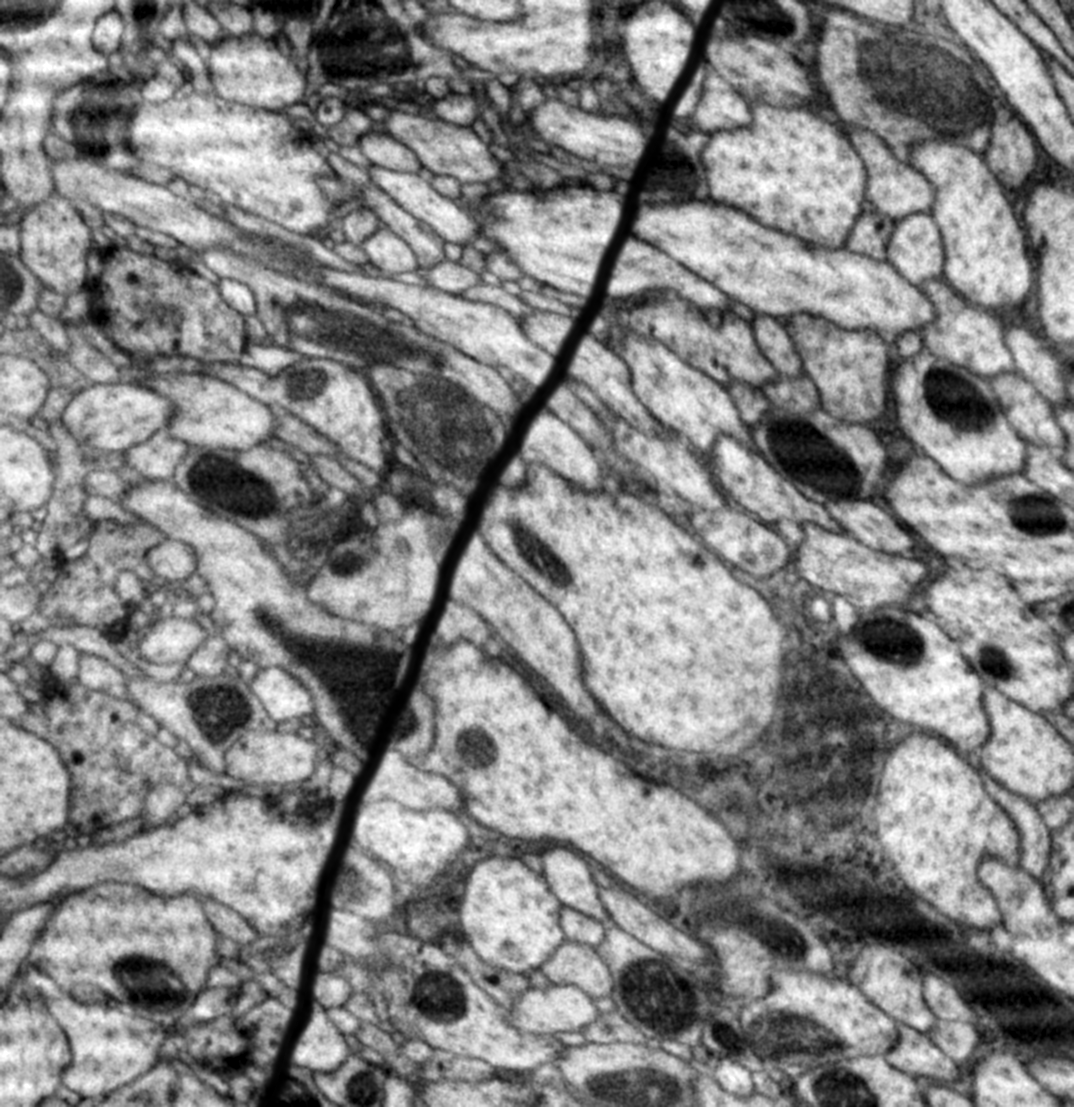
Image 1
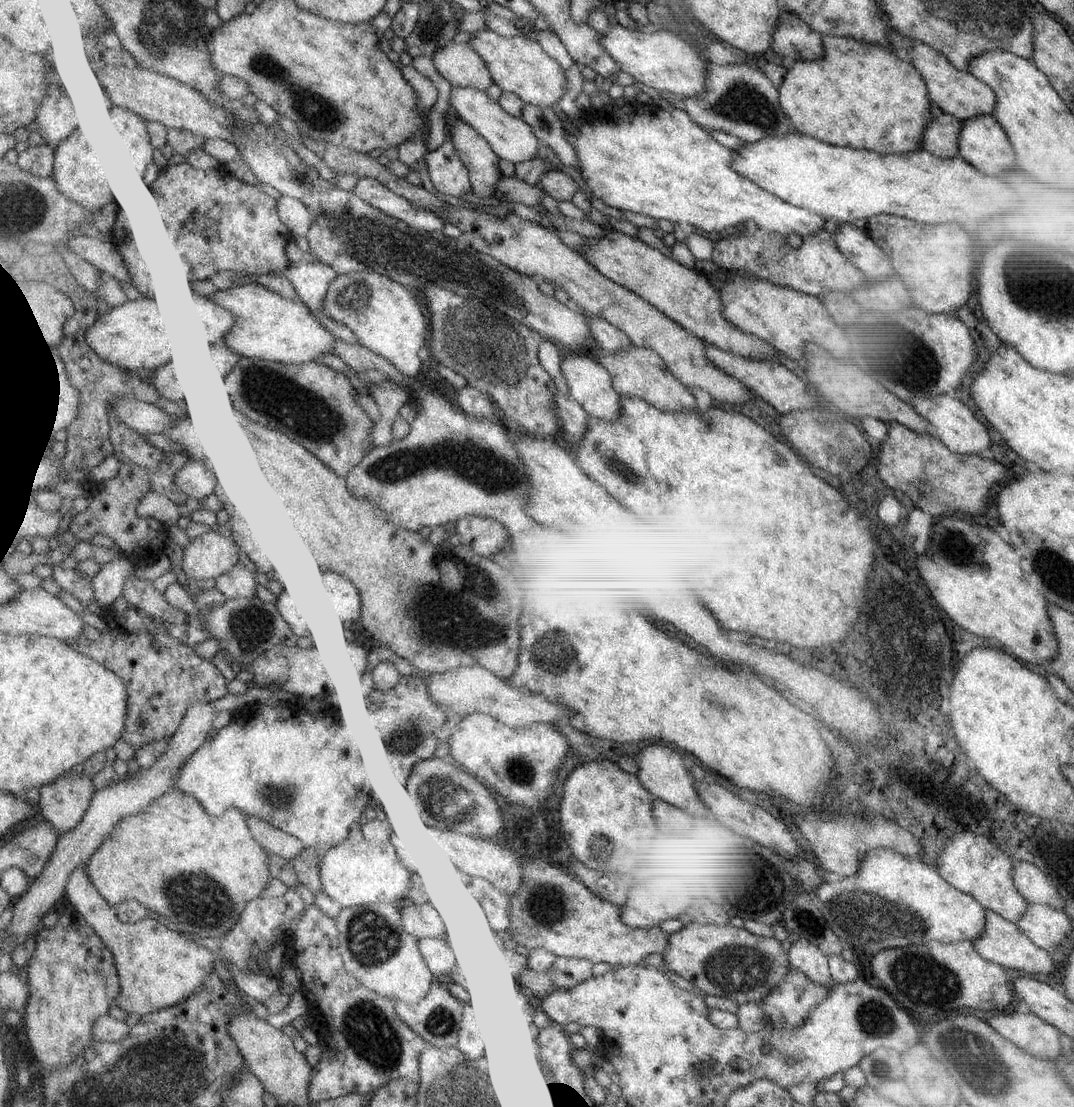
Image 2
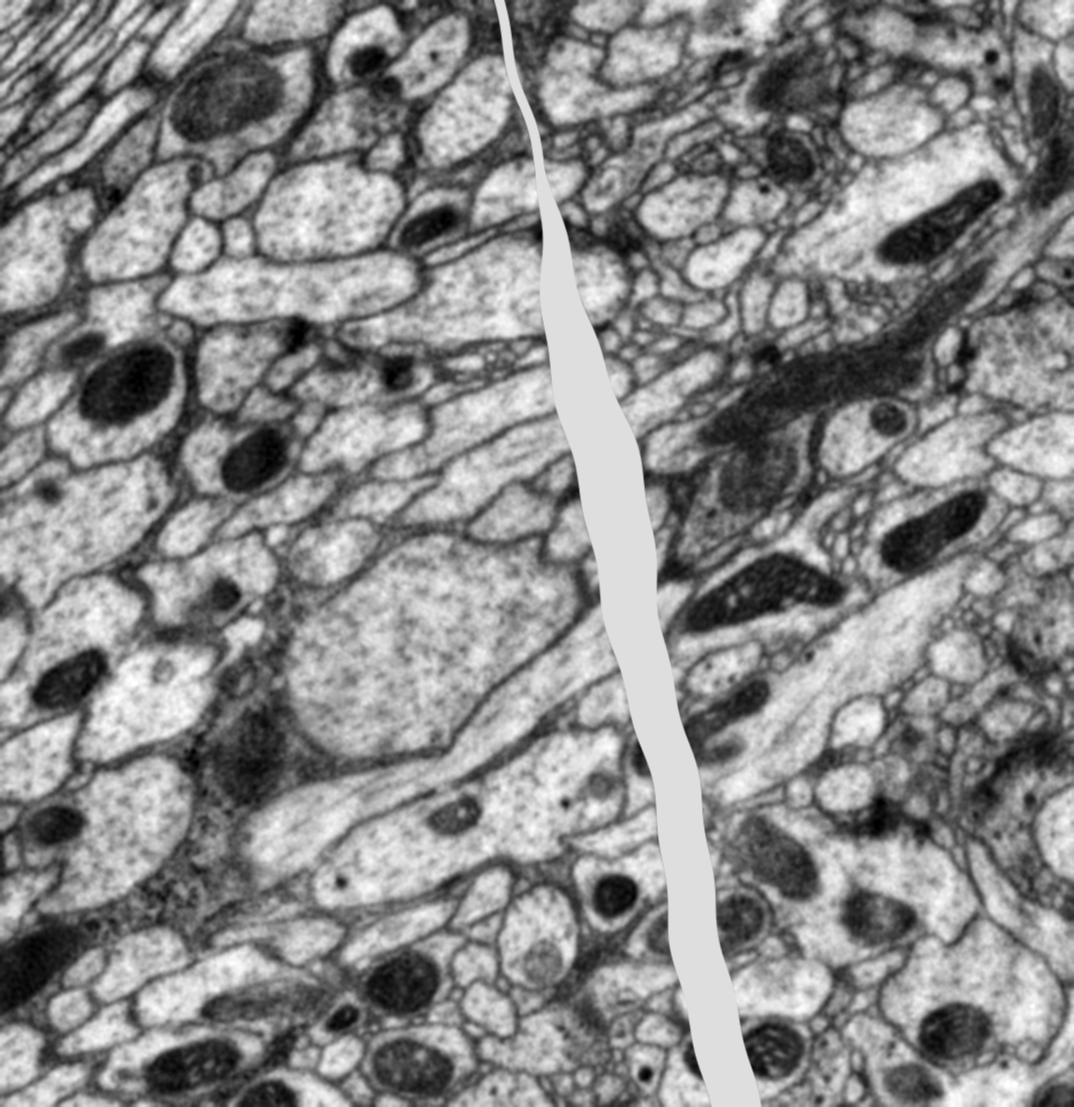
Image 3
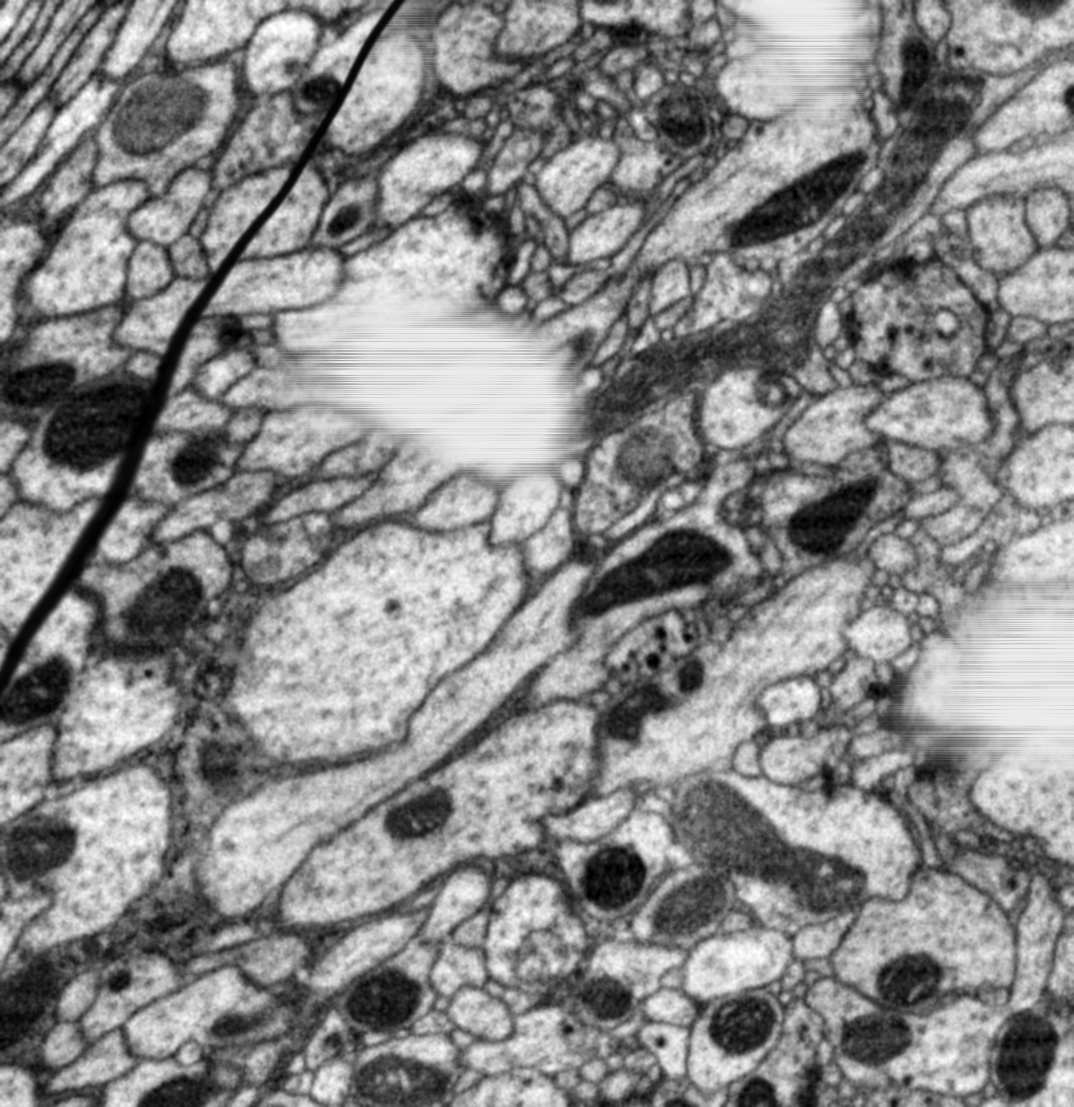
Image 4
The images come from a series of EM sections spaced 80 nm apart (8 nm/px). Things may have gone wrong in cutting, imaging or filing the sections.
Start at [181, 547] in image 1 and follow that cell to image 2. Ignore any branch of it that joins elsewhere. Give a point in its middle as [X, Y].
[196, 479]

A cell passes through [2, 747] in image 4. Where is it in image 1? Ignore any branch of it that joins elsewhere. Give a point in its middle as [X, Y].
[1027, 756]

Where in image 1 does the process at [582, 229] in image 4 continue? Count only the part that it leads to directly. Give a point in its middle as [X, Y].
[415, 195]

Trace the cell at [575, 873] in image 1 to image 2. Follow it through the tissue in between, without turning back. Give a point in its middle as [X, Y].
[663, 772]

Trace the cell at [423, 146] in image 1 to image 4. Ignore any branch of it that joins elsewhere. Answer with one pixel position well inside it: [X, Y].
[564, 183]

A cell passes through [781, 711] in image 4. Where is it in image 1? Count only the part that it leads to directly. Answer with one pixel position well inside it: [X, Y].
[287, 699]

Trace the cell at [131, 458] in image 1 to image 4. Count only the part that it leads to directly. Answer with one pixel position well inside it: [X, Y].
[912, 464]

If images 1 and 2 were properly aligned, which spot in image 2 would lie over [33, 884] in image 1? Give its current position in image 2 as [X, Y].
[81, 801]

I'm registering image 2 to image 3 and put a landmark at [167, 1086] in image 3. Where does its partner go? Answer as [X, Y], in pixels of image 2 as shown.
[957, 1008]

